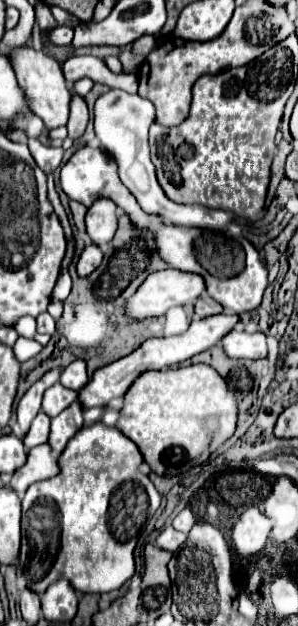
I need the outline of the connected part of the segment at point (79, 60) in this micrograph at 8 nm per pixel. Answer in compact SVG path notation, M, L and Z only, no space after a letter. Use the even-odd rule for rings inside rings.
M71 57L69 61L63 63L63 75L69 83L89 77L95 83L107 85L107 71L109 69L105 67L105 63L97 57Z

